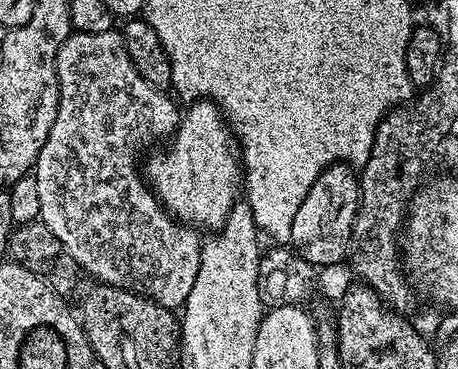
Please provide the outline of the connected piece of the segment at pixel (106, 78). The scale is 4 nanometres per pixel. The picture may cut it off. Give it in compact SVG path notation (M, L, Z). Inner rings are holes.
M116 28L100 35L70 32L59 47L57 78L61 92L59 111L35 166L41 208L39 220L51 227L55 239L71 251L71 259L88 276L90 273L94 282L137 293L154 301L162 310L180 310L187 295L191 295L191 287L195 287L199 267L161 267L161 225L169 225L174 218L165 212L165 206L157 200L139 168L145 145L152 141L164 142L177 132L183 116L182 110L177 110L178 102L166 90L151 87L135 71L135 63L131 63L131 55L127 55L127 47Z

